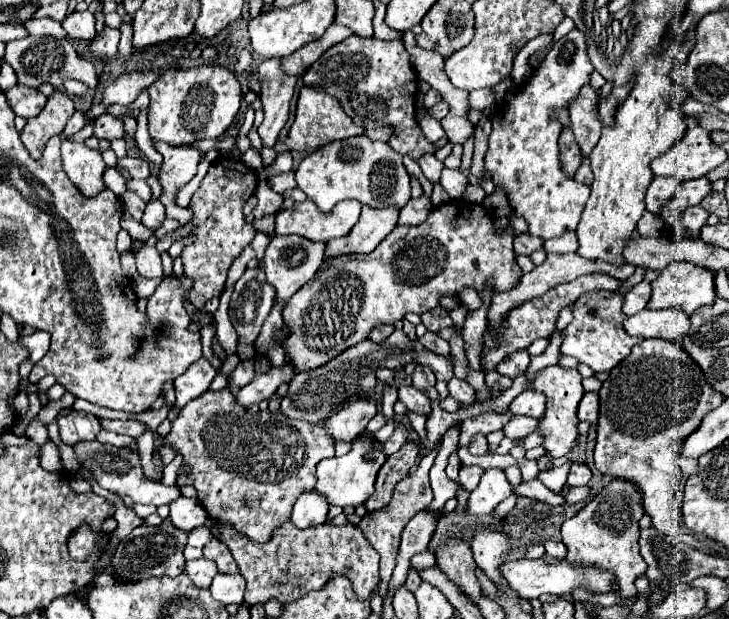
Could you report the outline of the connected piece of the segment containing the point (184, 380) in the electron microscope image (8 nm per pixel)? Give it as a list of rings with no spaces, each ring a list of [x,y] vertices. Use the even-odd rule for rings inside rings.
[[[199,358],[199,362],[193,362],[185,374],[173,380],[173,388],[177,394],[185,394],[185,402],[189,402],[209,388],[213,376],[213,366],[205,358]]]

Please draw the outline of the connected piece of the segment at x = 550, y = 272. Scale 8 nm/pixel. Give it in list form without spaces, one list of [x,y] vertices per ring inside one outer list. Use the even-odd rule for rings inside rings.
[[[547,254],[547,260],[539,266],[535,266],[531,272],[523,274],[523,280],[503,292],[503,294],[495,294],[491,298],[491,306],[487,310],[487,334],[495,334],[499,330],[499,322],[503,322],[503,318],[507,316],[507,310],[513,310],[515,306],[521,306],[523,302],[531,300],[531,298],[539,298],[543,294],[547,294],[547,290],[553,290],[555,286],[559,284],[565,284],[565,282],[571,282],[583,274],[593,274],[593,272],[605,272],[617,280],[627,280],[633,272],[635,272],[635,266],[627,264],[627,266],[613,266],[613,264],[607,264],[607,262],[593,262],[593,260],[587,260],[587,258],[581,258],[579,254]]]

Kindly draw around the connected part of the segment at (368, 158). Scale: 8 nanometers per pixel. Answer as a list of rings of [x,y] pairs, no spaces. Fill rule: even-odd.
[[[367,136],[335,140],[335,142],[327,144],[327,146],[317,148],[315,152],[311,152],[309,156],[305,156],[301,160],[299,168],[295,170],[295,178],[297,178],[297,186],[323,212],[333,210],[341,200],[359,200],[361,204],[369,204],[369,206],[375,206],[375,208],[383,208],[383,206],[391,206],[391,204],[403,208],[409,202],[409,198],[411,198],[409,174],[407,174],[403,162],[401,162],[401,154],[395,152],[389,144],[375,142],[375,140],[367,138]]]

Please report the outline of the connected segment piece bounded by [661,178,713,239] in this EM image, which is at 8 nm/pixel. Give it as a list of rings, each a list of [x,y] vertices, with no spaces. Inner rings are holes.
[[[699,178],[699,180],[689,180],[681,184],[681,190],[677,192],[677,196],[663,208],[661,218],[667,222],[670,234],[675,239],[691,238],[691,233],[685,230],[681,224],[677,224],[677,214],[683,212],[687,206],[695,206],[699,204],[707,194],[711,194],[711,182],[707,178]]]

